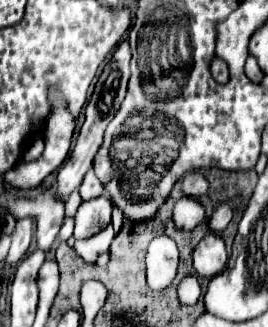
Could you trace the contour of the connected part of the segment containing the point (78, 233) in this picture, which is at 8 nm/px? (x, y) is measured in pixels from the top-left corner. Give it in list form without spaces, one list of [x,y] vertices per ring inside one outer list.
[[[99,196],[87,202],[81,202],[75,214],[75,240],[85,240],[111,224],[111,202],[107,196]]]

